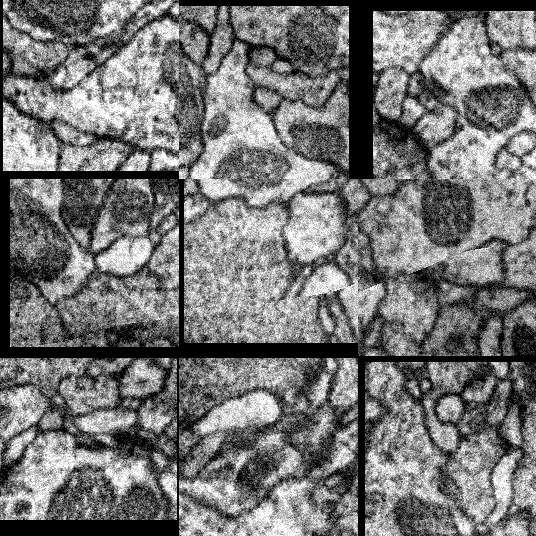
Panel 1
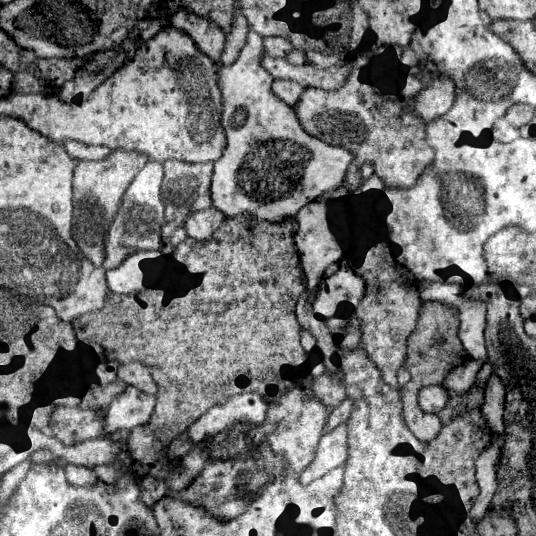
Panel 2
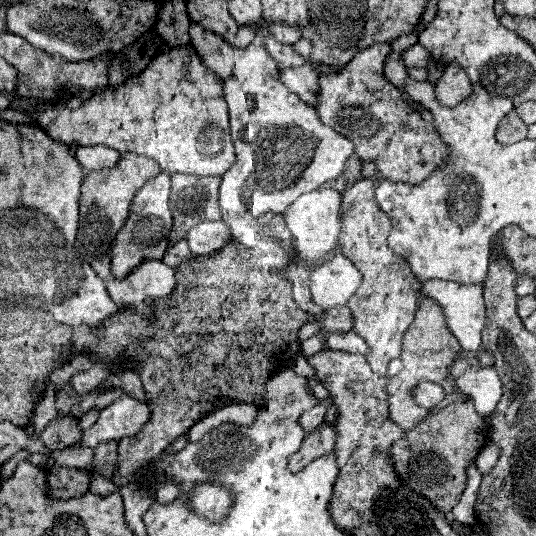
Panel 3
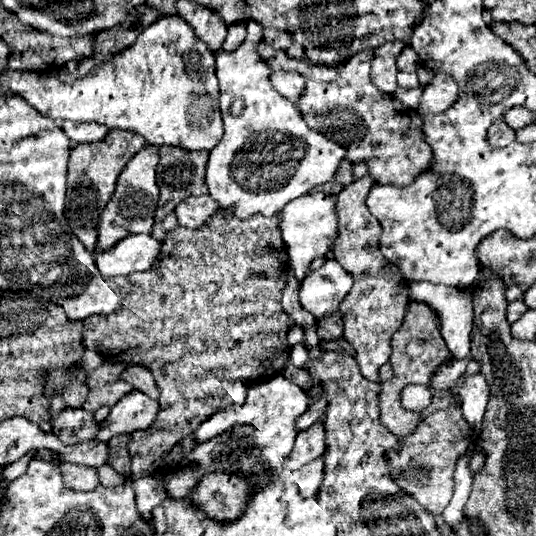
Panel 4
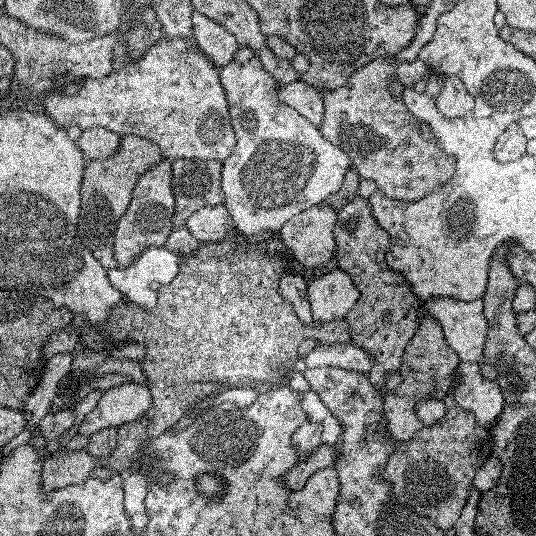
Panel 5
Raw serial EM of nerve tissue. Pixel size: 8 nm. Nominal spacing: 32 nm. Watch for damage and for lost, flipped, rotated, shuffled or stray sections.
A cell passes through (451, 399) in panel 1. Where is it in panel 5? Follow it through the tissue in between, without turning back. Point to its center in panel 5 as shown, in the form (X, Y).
(430, 411)

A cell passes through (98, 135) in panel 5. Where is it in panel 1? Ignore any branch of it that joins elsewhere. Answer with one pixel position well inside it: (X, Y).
(68, 134)

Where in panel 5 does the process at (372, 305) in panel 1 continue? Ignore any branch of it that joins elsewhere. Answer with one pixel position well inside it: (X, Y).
(333, 296)

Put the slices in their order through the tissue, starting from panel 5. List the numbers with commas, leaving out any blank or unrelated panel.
5, 3, 4, 2, 1

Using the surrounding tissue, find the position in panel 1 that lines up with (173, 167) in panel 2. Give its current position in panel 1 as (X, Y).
(161, 158)

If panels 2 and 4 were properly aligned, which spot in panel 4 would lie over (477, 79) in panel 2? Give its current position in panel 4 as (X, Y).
(476, 81)

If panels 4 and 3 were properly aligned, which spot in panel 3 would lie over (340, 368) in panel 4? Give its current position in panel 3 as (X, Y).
(351, 363)

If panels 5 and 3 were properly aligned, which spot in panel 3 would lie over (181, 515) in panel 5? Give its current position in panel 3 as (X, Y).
(181, 530)

